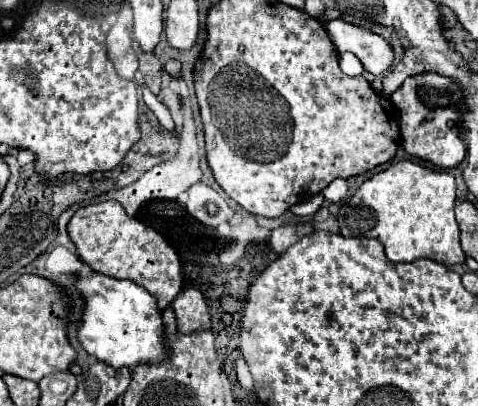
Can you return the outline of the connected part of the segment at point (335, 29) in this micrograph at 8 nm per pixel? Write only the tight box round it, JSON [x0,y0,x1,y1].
[327,19,393,75]

